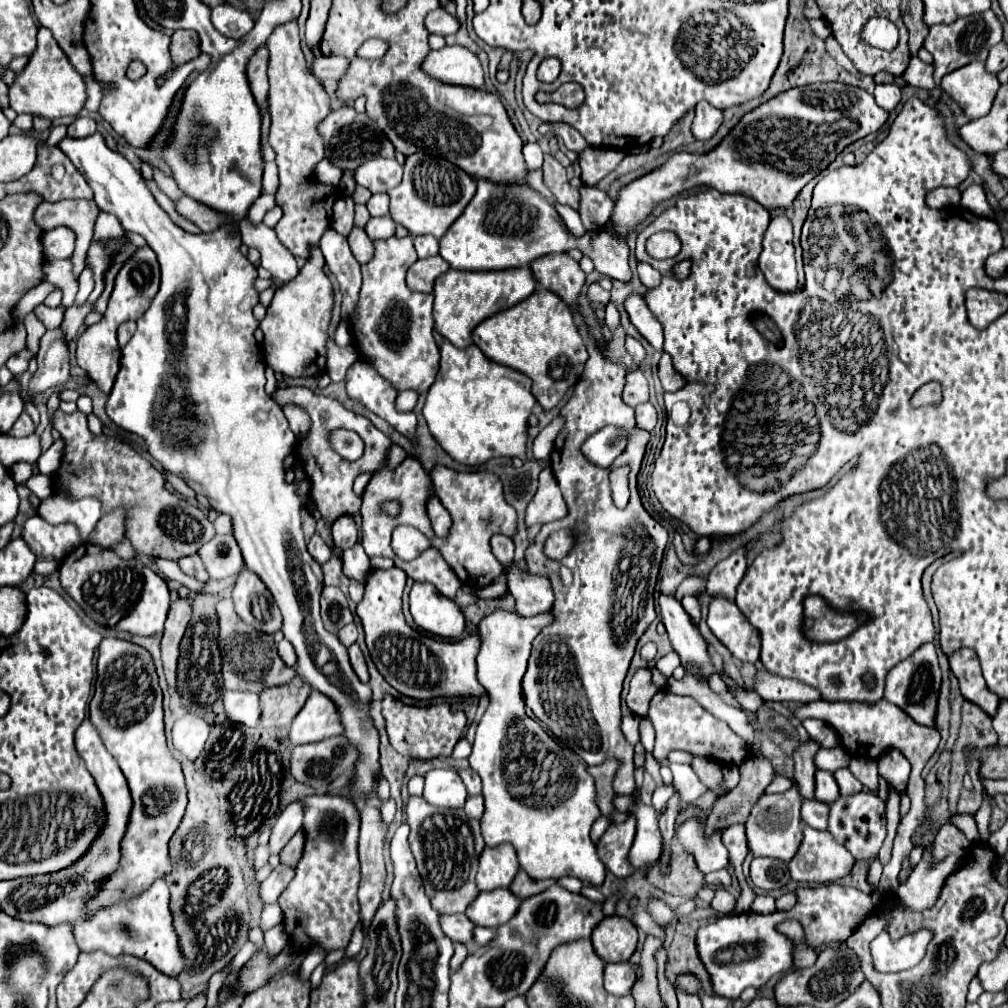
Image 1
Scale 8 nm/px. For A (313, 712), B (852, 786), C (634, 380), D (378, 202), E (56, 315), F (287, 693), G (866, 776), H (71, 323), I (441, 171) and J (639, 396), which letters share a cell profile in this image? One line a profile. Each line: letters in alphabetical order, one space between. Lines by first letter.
A
B
C J
D
E
F
G
H
I

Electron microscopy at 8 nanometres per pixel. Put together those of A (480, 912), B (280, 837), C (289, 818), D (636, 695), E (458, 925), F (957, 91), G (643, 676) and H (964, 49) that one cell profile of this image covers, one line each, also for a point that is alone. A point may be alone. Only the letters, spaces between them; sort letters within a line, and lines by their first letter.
A
B C
D G
E
F
H

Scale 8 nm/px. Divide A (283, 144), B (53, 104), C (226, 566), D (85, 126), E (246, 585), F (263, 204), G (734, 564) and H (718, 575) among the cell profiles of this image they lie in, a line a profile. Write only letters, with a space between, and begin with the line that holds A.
A
B
C
D
E
F
G H

